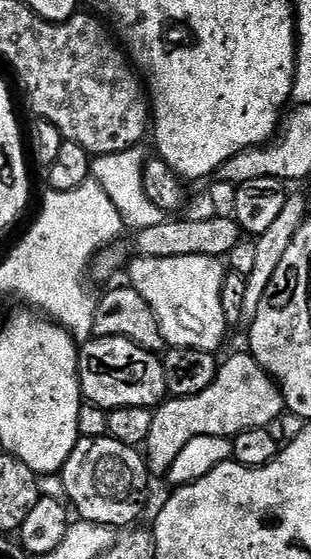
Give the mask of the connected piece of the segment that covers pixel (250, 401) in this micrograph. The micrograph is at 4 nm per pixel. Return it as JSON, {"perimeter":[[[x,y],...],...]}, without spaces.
{"perimeter":[[[249,352],[234,353],[218,366],[212,387],[200,391],[200,395],[170,397],[154,409],[152,431],[144,446],[146,466],[151,474],[169,474],[176,455],[184,451],[188,443],[197,437],[229,437],[249,429],[264,429],[281,418],[284,412],[282,390],[278,383],[265,373]]]}

